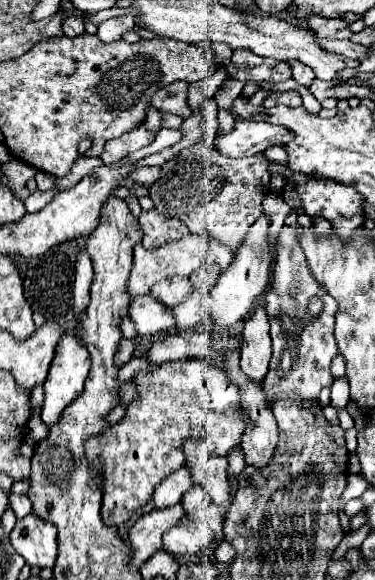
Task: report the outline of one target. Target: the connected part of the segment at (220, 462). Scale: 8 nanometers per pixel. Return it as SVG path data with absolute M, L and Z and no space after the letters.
M186 440L184 442L184 454L186 454L186 466L192 472L192 480L200 484L208 496L216 504L230 502L230 484L226 474L226 458L214 454L214 452L202 452L198 448L200 440Z

